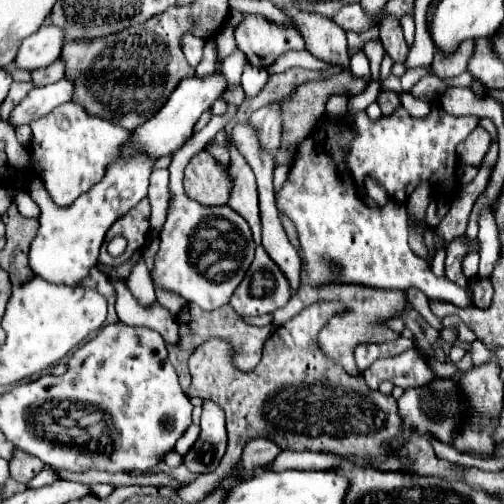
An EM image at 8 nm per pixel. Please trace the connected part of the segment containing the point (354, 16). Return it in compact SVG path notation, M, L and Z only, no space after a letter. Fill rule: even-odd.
M352 3L352 5L344 5L334 17L332 17L334 23L338 23L344 31L366 31L370 29L374 23L368 15L364 15L364 9L358 5L358 3Z

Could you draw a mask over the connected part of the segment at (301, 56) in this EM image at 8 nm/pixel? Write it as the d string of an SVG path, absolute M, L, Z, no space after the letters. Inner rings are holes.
M288 51L284 53L272 67L268 67L268 73L282 73L290 67L304 67L304 69L312 69L312 71L326 71L330 65L316 59L314 55L310 55L308 51Z

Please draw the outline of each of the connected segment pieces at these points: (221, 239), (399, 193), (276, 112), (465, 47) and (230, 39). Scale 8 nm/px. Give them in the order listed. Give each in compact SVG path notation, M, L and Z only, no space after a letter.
M228 107L224 117L212 117L210 123L192 135L192 139L176 151L170 169L170 189L172 201L168 209L168 219L160 233L160 249L154 259L154 283L162 289L182 295L186 301L196 303L204 311L214 311L226 305L234 289L244 279L252 259L254 259L254 241L248 223L228 205L222 207L204 207L194 199L184 195L182 189L182 171L192 155L204 149L210 139L234 117L236 107Z
M440 101L432 103L432 111L426 117L412 117L404 107L394 109L390 115L370 121L366 111L348 115L356 123L356 139L348 143L344 157L356 183L362 183L366 175L376 177L388 195L398 203L406 203L408 195L422 179L428 179L436 191L448 191L456 181L456 145L478 125L476 115L450 115L442 109Z
M280 101L268 103L254 111L250 115L250 123L258 129L260 141L268 153L276 153L282 147L280 133L282 133L282 121L280 121Z
M464 41L460 43L460 47L456 47L452 55L440 55L440 51L436 51L432 61L432 73L440 79L450 79L464 73L472 49L474 49L474 41Z
M228 23L220 29L216 41L218 41L218 65L216 71L220 71L220 65L224 61L224 57L232 55L236 51L236 42L234 39L234 27L228 27Z

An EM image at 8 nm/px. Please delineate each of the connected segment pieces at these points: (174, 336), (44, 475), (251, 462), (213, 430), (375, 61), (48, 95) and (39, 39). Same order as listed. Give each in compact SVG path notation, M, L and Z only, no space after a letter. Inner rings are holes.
M106 275L116 291L116 313L118 319L126 325L146 325L158 331L166 343L178 343L178 323L174 315L162 307L160 303L154 305L142 305L138 299L134 299L132 291L126 285L126 279L122 277L110 277Z
M44 467L32 481L28 481L26 483L26 487L28 489L38 489L38 487L44 487L44 485L48 485L48 483L54 483L54 481L58 481L60 477L54 473L54 469L52 467Z
M252 439L246 443L244 447L244 455L242 455L242 465L244 469L250 471L258 471L270 463L274 463L274 459L282 453L282 449L272 441L272 439Z
M212 401L202 403L202 433L192 451L184 457L184 465L196 473L212 473L226 453L224 411Z
M368 41L368 43L362 47L362 51L368 55L370 67L372 67L372 77L378 81L378 77L380 77L380 61L382 61L382 57L384 57L382 45L380 45L378 41Z
M68 77L52 85L36 87L28 93L28 97L20 105L16 105L16 109L10 115L10 121L18 127L34 119L40 119L42 115L50 113L58 105L72 101L72 95L74 95L74 83Z
M44 23L40 27L40 31L36 31L34 35L30 35L28 39L24 39L16 63L22 69L38 69L38 67L46 67L50 63L54 63L60 57L64 45L64 31L60 31L60 27Z

